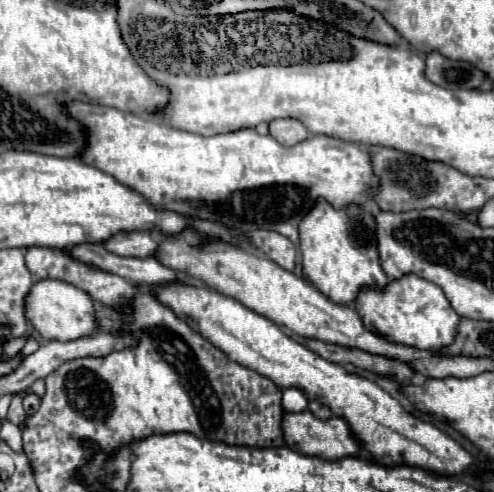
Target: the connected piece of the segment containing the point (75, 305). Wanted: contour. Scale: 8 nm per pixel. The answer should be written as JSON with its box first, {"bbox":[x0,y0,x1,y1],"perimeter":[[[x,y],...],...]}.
{"bbox":[25,281,99,341],"perimeter":[[[39,281],[33,285],[29,293],[29,301],[25,305],[25,315],[31,321],[33,329],[49,341],[75,341],[81,337],[89,337],[99,331],[99,321],[97,321],[97,309],[91,297],[65,283],[65,281]]]}

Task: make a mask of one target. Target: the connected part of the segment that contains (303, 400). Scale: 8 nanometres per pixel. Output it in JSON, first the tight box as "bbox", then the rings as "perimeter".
{"bbox":[283,387,309,413],"perimeter":[[[289,387],[283,391],[283,411],[287,413],[297,413],[297,411],[305,411],[309,405],[309,399],[295,387]]]}

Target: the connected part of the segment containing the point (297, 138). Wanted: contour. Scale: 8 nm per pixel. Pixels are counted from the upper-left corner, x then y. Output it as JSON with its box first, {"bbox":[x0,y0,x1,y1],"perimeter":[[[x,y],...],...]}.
{"bbox":[269,119,309,145],"perimeter":[[[277,119],[269,123],[269,133],[281,143],[281,145],[297,145],[309,137],[309,131],[305,125],[297,119]]]}

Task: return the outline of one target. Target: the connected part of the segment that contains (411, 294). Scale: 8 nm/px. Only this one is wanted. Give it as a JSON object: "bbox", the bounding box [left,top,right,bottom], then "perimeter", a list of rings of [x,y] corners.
{"bbox":[355,275,461,351],"perimeter":[[[405,275],[397,281],[391,281],[383,291],[361,291],[355,301],[355,309],[361,315],[365,327],[377,331],[387,341],[431,351],[439,351],[443,347],[453,345],[461,319],[451,307],[441,287],[413,275]]]}

